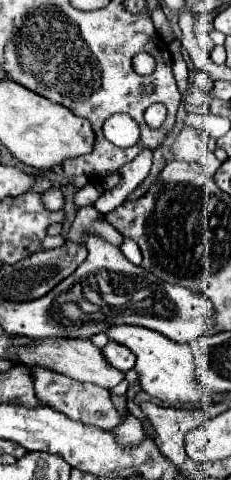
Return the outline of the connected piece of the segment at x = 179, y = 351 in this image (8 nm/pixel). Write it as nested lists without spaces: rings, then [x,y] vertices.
[[[128,324],[106,330],[106,336],[132,350],[132,354],[136,356],[134,370],[138,372],[138,382],[142,390],[148,392],[152,398],[176,404],[198,402],[204,396],[204,390],[194,380],[194,358],[188,344],[176,344],[162,336],[160,332],[150,332],[150,328],[138,328]]]

